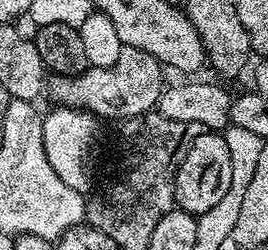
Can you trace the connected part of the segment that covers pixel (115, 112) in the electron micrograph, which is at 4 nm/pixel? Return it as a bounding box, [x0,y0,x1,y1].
[48,46,166,123]

